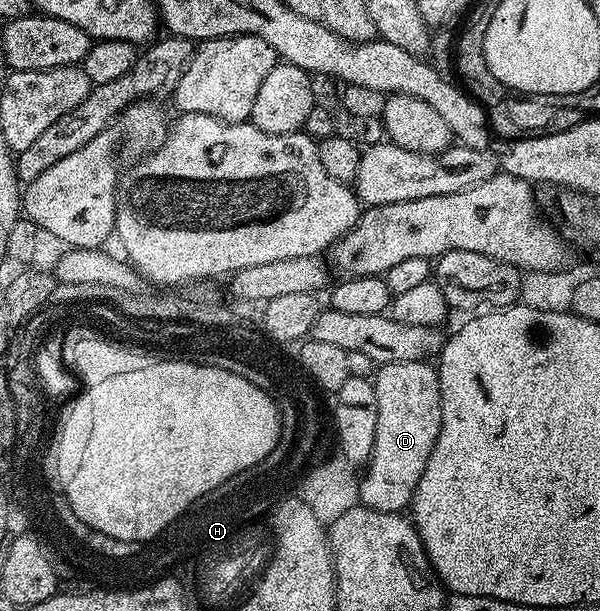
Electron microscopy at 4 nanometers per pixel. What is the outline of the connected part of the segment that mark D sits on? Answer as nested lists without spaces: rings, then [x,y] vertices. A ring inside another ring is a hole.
[[[413,362],[407,365],[408,376],[375,377],[376,409],[378,426],[372,447],[372,455],[367,461],[363,474],[359,477],[359,503],[366,508],[383,512],[403,513],[411,505],[412,495],[418,486],[418,478],[434,450],[434,442],[442,426],[442,398],[440,397],[440,373],[428,362]]]

